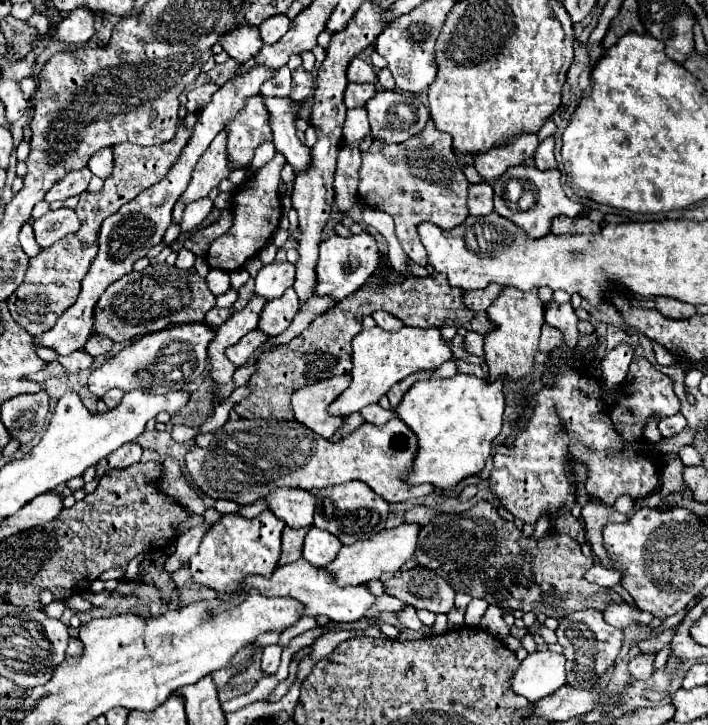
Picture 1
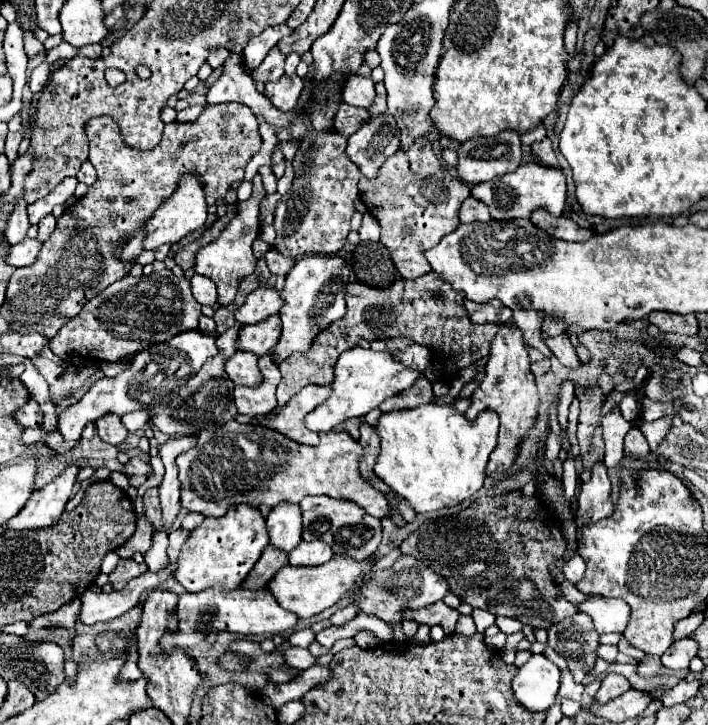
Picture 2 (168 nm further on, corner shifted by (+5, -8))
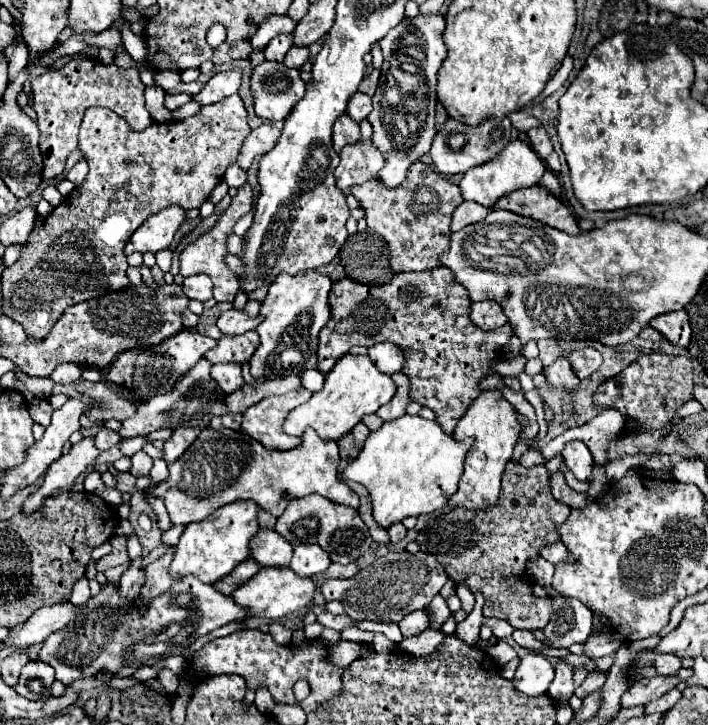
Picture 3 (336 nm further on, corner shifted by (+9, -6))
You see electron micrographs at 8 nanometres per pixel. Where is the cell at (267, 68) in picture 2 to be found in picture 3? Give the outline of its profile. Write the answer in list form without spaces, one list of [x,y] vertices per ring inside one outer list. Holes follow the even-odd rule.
[[[277,36],[275,40],[271,40],[271,44],[267,44],[267,48],[263,50],[265,60],[273,60],[273,62],[281,62],[287,54],[287,50],[291,48],[291,36]]]

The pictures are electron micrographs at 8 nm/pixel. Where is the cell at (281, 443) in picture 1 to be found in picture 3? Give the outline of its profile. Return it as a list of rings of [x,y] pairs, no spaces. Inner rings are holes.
[[[205,428],[183,456],[169,464],[169,478],[151,492],[165,500],[173,524],[201,522],[217,508],[235,500],[253,500],[273,516],[281,516],[285,494],[321,494],[337,504],[359,508],[359,496],[339,480],[339,446],[333,440],[319,440],[313,428],[303,434],[303,444],[291,450],[269,450],[245,432],[231,428]]]

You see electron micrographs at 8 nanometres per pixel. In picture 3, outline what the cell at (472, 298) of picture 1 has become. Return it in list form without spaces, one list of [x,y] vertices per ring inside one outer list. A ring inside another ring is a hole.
[[[483,300],[483,302],[473,302],[471,306],[471,322],[479,328],[499,328],[507,324],[507,316],[503,314],[499,302],[495,300]]]

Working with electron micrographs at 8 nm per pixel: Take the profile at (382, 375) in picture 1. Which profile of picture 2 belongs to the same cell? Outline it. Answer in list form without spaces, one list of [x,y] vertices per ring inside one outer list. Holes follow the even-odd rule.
[[[355,346],[339,356],[335,364],[335,380],[331,382],[331,396],[327,398],[327,402],[319,404],[315,410],[311,410],[311,414],[307,414],[305,426],[311,432],[329,432],[337,424],[353,416],[365,416],[367,412],[375,410],[385,398],[391,398],[411,388],[419,376],[421,376],[419,372],[409,370],[403,364],[395,362],[387,350],[373,352],[373,350],[363,350],[361,346]]]

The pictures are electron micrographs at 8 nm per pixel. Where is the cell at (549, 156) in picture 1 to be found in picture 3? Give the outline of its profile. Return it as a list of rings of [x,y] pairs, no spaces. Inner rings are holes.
[[[543,126],[529,130],[529,132],[527,132],[527,136],[529,136],[529,140],[531,140],[533,150],[535,150],[541,158],[547,158],[547,156],[553,152],[553,144],[551,144],[549,134],[545,132],[545,128],[543,128]]]

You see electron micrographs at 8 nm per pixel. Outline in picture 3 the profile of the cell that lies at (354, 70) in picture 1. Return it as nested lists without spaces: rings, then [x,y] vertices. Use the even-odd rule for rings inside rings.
[[[355,92],[347,104],[347,114],[353,120],[361,122],[363,118],[369,116],[369,112],[371,112],[371,96],[367,96],[363,92]]]

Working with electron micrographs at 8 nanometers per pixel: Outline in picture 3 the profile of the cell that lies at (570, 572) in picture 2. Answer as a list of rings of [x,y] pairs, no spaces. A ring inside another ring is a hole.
[[[555,542],[555,544],[551,544],[551,546],[545,546],[545,548],[541,550],[541,556],[543,556],[545,560],[549,560],[551,564],[555,564],[555,566],[573,560],[571,554],[569,554],[569,550],[567,550],[561,542]]]

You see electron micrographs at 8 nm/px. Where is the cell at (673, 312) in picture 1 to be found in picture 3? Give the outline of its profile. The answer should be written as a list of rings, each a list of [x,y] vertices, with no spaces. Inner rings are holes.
[[[685,310],[655,316],[649,322],[649,326],[659,330],[675,346],[687,346],[691,340],[691,326],[689,326],[689,316]]]

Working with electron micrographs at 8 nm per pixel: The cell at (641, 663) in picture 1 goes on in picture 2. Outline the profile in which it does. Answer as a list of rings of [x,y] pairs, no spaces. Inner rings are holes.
[[[607,674],[603,680],[601,680],[601,688],[597,690],[595,694],[595,702],[599,704],[607,704],[609,700],[615,700],[619,698],[623,692],[627,692],[631,686],[629,682],[619,676],[619,674]]]

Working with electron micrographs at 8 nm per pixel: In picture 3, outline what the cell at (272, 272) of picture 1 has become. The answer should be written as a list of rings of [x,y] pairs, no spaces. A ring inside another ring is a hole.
[[[227,310],[219,316],[217,320],[217,326],[223,334],[231,334],[231,336],[237,336],[237,334],[245,334],[247,330],[255,330],[257,326],[261,324],[261,314],[259,316],[249,316],[245,310]]]

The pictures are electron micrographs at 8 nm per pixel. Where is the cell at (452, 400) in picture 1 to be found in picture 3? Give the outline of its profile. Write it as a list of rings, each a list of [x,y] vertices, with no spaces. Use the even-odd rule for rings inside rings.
[[[405,414],[371,432],[361,454],[343,470],[341,478],[367,486],[373,498],[373,518],[387,528],[407,516],[419,516],[443,508],[457,492],[465,456],[473,442],[473,438],[455,440],[451,434],[443,432],[435,420]]]

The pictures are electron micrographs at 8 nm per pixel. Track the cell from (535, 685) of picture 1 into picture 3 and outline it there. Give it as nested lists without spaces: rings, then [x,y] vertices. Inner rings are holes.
[[[527,654],[517,666],[513,684],[525,696],[541,696],[547,694],[547,688],[553,682],[553,674],[555,670],[547,658]]]

